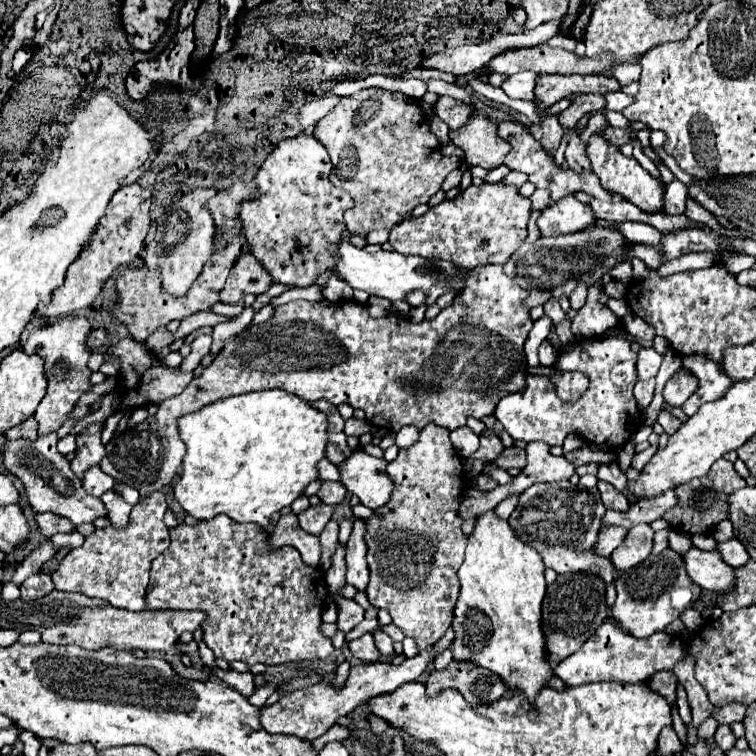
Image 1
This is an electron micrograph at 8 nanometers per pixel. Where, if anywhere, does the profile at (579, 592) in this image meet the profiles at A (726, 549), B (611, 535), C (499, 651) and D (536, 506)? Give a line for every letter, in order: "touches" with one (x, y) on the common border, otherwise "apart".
A: apart
B: apart
C: touches (541, 628)
D: touches (586, 572)

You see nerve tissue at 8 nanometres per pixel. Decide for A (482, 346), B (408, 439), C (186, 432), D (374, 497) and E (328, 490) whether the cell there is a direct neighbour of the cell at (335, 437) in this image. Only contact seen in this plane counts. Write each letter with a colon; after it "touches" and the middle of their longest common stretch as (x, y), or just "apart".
A: touches (326, 400)
B: apart
C: touches (326, 427)
D: touches (345, 458)
E: apart

